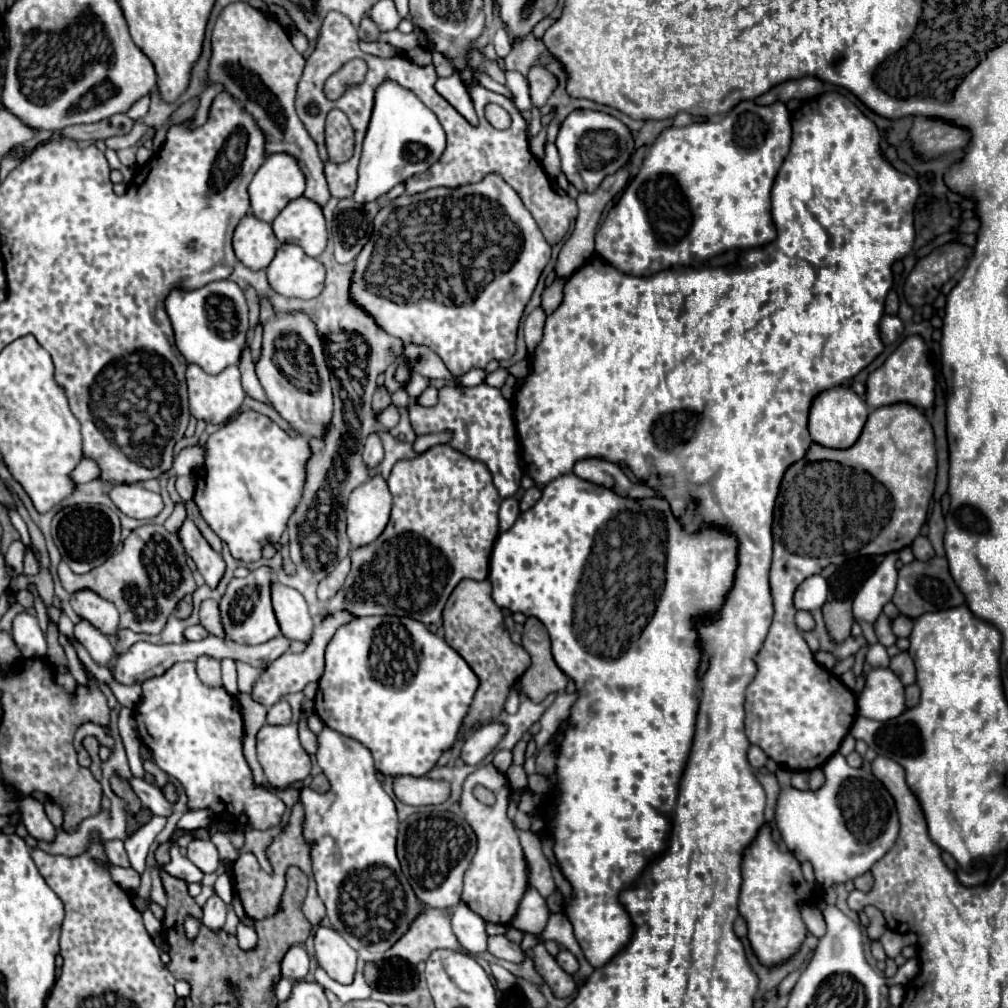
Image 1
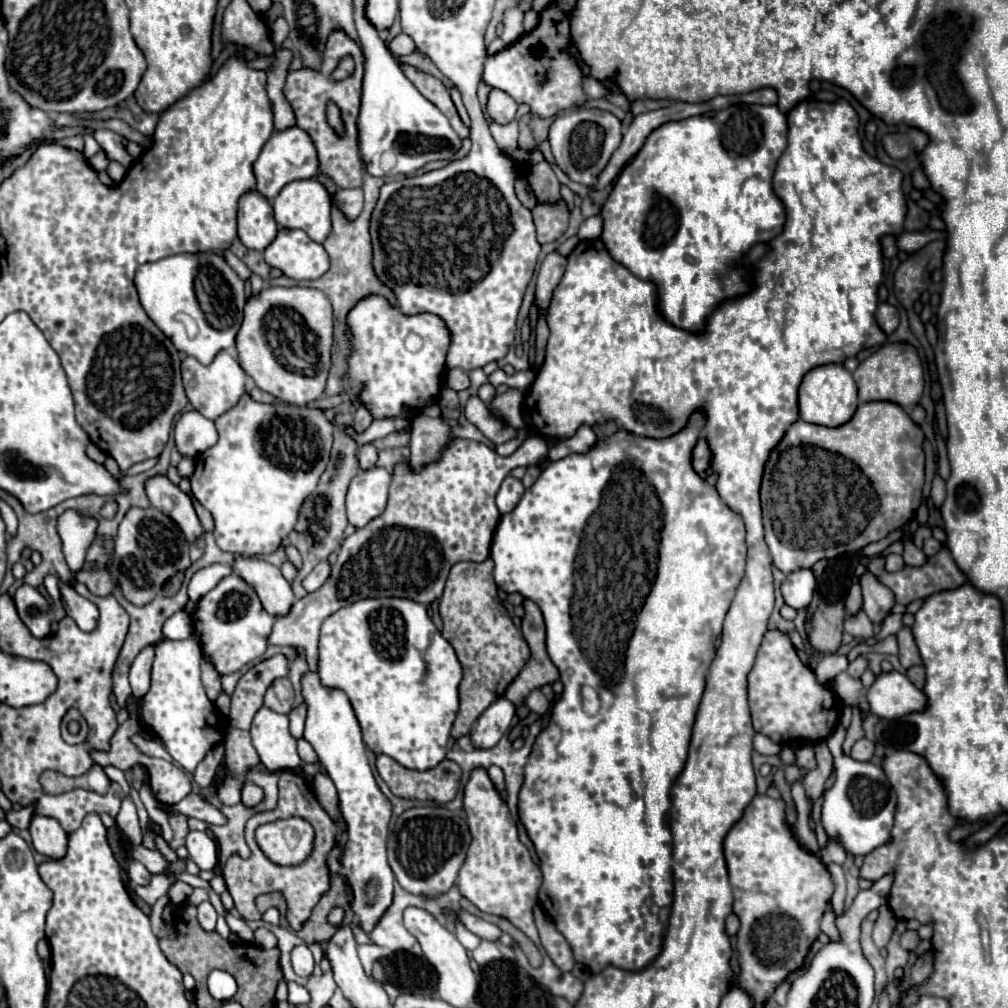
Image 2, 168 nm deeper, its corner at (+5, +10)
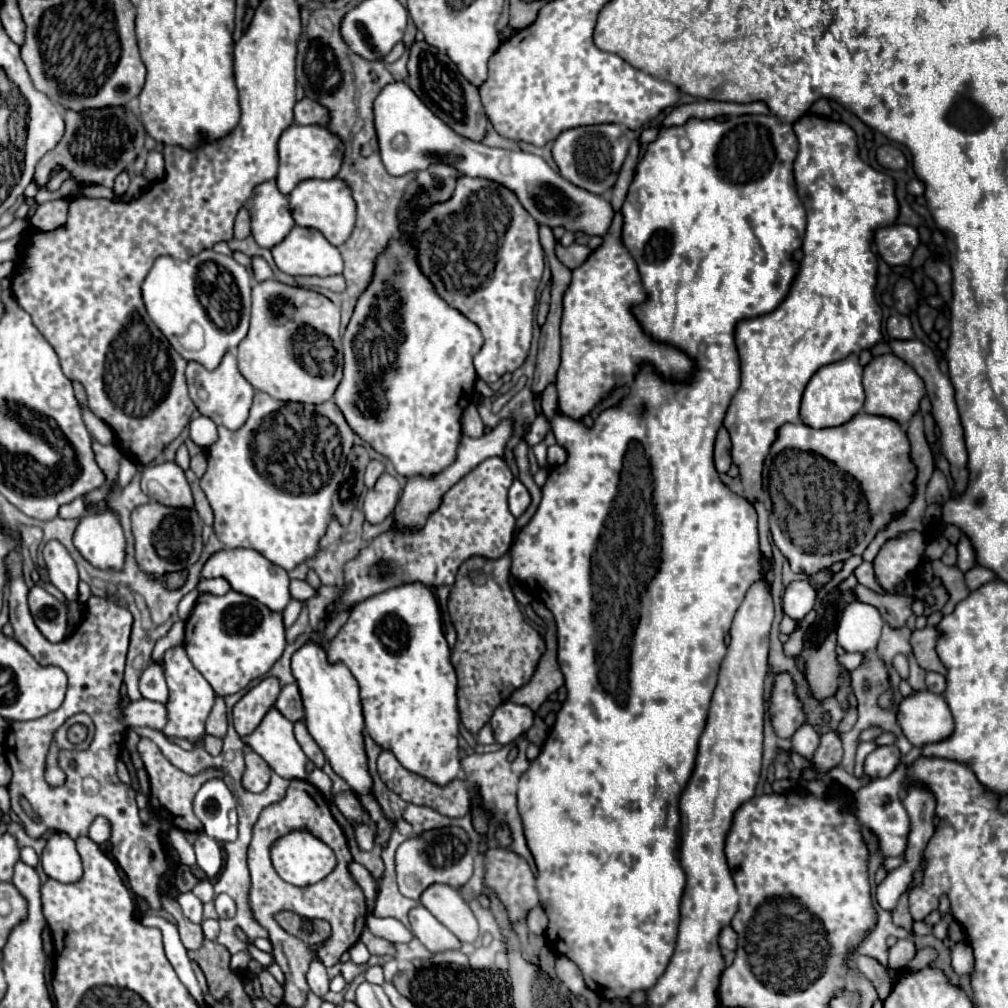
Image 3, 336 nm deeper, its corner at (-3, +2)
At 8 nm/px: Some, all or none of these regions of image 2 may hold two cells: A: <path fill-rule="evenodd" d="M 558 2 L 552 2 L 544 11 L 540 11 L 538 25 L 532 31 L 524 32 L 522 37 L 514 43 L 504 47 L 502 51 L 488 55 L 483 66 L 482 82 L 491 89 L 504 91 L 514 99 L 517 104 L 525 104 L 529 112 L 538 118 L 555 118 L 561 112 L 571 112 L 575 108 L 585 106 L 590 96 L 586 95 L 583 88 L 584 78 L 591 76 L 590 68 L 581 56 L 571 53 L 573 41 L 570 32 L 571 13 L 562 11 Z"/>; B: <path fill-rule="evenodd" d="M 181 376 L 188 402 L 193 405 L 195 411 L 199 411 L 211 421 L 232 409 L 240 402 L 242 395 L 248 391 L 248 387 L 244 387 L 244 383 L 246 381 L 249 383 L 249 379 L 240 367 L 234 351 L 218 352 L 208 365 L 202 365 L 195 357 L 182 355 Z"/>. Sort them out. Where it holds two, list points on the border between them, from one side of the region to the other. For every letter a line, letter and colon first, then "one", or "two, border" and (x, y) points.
A: one
B: one

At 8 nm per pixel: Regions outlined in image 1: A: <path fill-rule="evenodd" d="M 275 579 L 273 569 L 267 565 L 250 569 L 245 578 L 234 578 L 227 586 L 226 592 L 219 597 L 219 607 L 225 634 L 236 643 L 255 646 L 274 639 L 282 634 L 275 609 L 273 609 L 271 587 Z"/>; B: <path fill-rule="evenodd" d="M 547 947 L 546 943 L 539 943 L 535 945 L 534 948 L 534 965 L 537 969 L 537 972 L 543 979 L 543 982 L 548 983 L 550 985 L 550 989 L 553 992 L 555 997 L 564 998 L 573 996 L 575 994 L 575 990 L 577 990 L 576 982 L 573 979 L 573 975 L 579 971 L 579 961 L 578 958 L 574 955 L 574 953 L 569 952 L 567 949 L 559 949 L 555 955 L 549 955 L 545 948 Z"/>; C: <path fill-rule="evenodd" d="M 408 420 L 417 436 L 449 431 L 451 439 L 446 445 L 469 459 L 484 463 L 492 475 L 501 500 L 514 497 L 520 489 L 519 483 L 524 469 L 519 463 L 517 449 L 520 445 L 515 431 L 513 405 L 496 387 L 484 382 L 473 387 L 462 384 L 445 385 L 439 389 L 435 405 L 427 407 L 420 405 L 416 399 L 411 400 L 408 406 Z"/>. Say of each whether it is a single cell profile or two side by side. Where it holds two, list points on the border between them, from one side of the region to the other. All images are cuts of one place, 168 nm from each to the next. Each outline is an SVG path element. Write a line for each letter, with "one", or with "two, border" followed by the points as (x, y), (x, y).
A: one
B: two, border (555, 955), (556, 962), (572, 976)
C: one

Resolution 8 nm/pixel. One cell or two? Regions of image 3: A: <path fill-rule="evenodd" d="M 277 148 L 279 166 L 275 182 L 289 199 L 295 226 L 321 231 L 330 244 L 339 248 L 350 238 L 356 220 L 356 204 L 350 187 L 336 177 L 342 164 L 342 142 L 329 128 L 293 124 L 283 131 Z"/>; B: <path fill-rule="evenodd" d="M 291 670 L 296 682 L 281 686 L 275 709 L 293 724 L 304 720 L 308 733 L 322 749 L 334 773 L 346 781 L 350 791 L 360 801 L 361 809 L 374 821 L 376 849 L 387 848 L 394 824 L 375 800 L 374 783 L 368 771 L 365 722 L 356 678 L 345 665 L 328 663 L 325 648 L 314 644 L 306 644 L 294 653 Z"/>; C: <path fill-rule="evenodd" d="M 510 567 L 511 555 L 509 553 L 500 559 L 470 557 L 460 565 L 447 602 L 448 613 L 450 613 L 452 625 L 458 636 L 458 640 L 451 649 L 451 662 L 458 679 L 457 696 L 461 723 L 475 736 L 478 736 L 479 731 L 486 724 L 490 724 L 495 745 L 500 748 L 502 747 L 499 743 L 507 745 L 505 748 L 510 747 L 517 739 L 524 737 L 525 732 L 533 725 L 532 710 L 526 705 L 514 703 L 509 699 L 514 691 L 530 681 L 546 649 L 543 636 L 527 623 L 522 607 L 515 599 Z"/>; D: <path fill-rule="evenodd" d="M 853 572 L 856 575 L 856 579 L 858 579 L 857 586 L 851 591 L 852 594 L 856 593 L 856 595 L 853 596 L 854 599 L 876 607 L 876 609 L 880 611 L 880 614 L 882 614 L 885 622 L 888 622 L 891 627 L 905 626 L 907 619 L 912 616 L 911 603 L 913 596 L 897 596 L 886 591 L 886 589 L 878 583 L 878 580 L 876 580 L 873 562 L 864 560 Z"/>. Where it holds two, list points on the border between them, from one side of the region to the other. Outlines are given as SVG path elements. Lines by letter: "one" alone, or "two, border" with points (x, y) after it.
A: two, border (335, 177), (326, 179), (305, 178), (289, 193), (289, 196)
B: two, border (295, 684), (298, 687), (303, 704), (304, 719)
C: two, border (509, 700), (502, 702), (493, 711), (489, 718), (489, 723)
D: two, border (858, 584), (869, 587), (878, 594), (889, 593)

